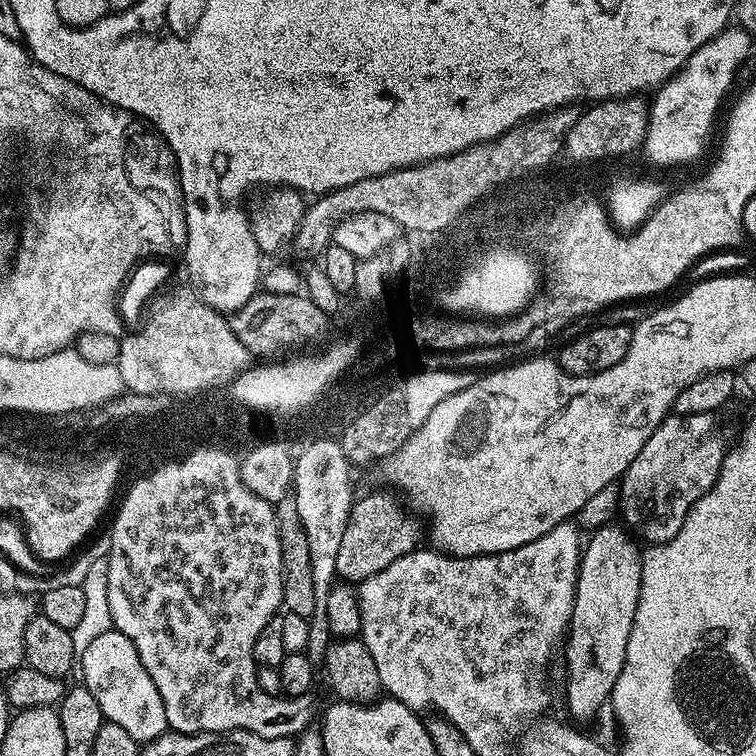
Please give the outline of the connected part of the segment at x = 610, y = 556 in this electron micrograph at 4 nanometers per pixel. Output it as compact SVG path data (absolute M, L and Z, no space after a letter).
M616 524L604 525L595 529L589 536L589 542L585 543L581 551L579 578L576 580L575 606L572 611L572 618L569 624L569 631L564 644L566 650L566 702L569 712L580 720L586 720L592 717L602 706L609 701L614 684L617 682L619 674L622 672L622 666L626 660L626 646L630 638L630 630L633 629L634 614L637 613L638 594L641 592L641 566L643 564L643 555L641 549L637 549L635 544L628 538L627 534Z

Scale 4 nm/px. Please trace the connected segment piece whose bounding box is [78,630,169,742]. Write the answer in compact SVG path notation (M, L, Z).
M113 630L90 642L79 657L78 668L84 671L83 687L88 688L98 706L102 706L107 723L122 726L122 730L138 742L153 740L169 731L162 694L158 694L154 678L146 674L146 666L142 666L142 658L138 658L138 650L134 650L134 642L130 642L126 634Z

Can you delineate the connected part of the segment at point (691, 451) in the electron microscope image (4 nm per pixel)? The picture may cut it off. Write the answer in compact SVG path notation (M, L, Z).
M675 412L671 413L661 422L654 430L654 434L647 439L645 446L642 446L642 450L639 451L638 457L634 458L634 462L630 464L627 470L618 484L618 502L620 505L620 512L625 520L634 528L636 528L639 534L651 545L665 544L666 542L673 541L678 536L679 530L685 524L685 519L689 514L689 510L704 497L705 491L712 488L714 482L717 480L718 474L721 472L721 464L724 461L724 457L727 453L728 446L724 444L724 438L721 430L718 428L716 422L717 417L713 413L706 414L694 414L694 415L678 415Z

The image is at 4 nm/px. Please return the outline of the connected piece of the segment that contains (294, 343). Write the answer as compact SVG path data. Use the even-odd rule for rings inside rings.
M263 290L257 291L256 295L250 297L230 316L230 323L238 342L242 342L242 346L246 346L246 350L253 357L264 356L260 358L284 358L297 350L307 349L304 348L307 344L316 344L327 334L328 322L329 317L308 299L307 295L272 294Z

